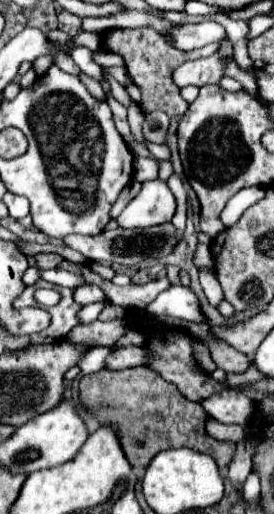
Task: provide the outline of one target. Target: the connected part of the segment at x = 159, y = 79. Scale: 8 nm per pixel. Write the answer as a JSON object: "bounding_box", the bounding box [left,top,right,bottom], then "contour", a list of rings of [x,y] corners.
{"bounding_box":[102,27,218,117],"contour":[[[154,27],[110,29],[110,31],[106,31],[102,35],[102,47],[106,51],[112,51],[112,53],[120,55],[124,59],[124,67],[128,71],[128,75],[141,92],[142,111],[150,113],[154,109],[160,109],[160,111],[168,113],[170,117],[184,115],[186,109],[188,109],[188,103],[180,97],[180,89],[172,81],[172,71],[178,65],[182,65],[182,63],[186,63],[190,59],[206,57],[206,55],[212,55],[214,51],[218,51],[218,43],[210,43],[210,45],[206,45],[202,49],[196,49],[196,51],[190,51],[190,53],[182,53],[178,49],[172,49]]]}

